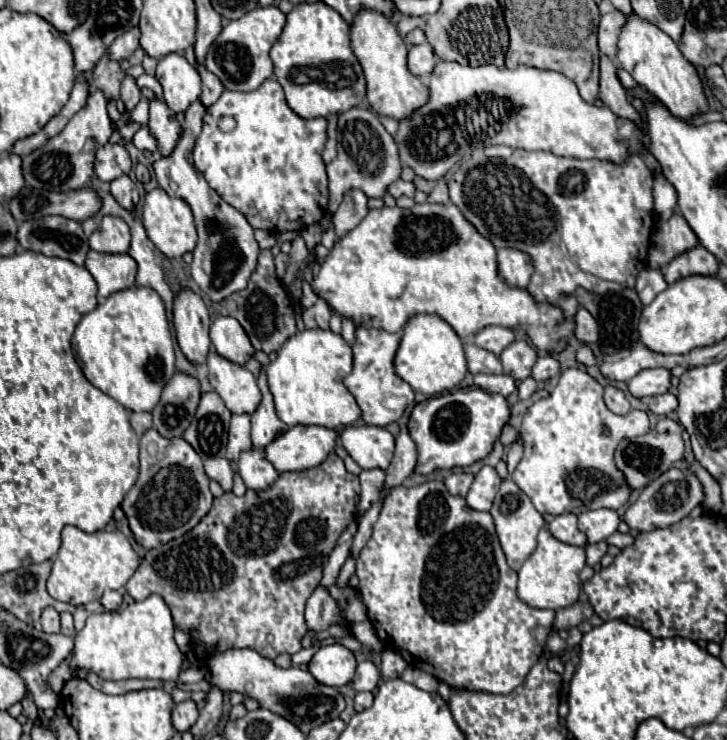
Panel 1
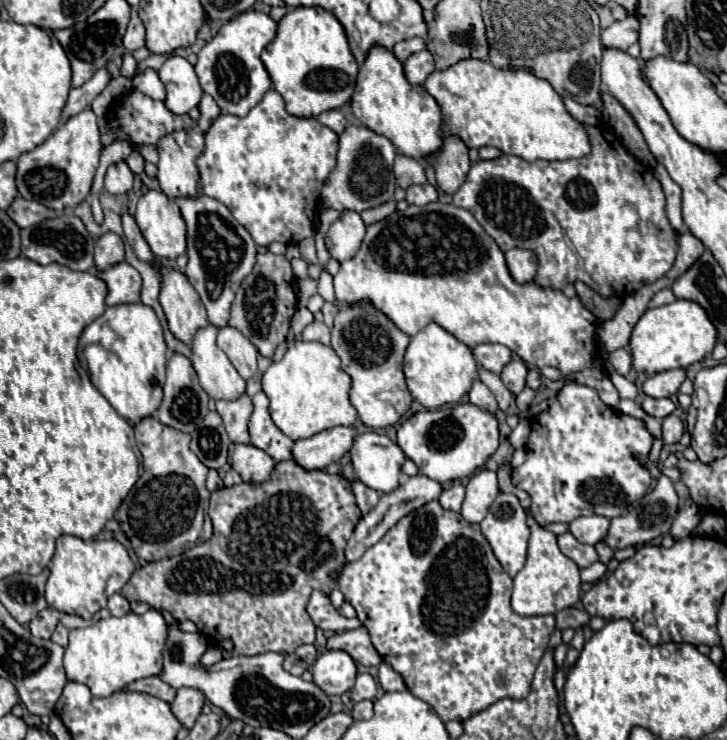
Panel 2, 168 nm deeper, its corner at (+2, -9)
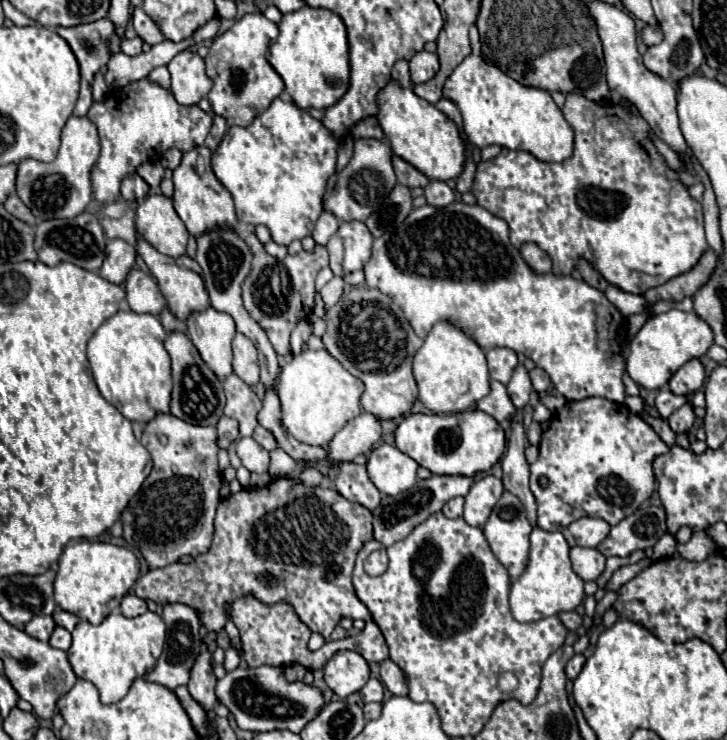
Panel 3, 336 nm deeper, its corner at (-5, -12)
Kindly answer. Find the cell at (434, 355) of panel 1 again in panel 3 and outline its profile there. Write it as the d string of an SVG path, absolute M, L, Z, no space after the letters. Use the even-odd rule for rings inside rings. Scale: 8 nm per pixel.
M450 320L438 322L426 336L422 348L414 356L414 378L418 384L418 398L436 414L464 412L490 392L490 376L484 350Z

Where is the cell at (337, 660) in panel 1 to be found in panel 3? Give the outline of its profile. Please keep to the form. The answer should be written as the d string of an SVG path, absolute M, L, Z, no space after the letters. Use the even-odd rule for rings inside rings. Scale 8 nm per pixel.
M352 650L336 652L324 666L324 680L326 684L338 694L340 698L358 692L370 678L368 662Z

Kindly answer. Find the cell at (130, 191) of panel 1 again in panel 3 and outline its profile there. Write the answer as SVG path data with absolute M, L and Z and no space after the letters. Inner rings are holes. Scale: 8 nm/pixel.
M138 240L138 254L144 258L146 266L150 268L152 276L156 278L160 290L164 292L166 300L168 300L168 310L176 312L176 316L180 316L182 320L188 318L188 312L200 310L200 308L208 308L210 300L208 300L208 292L204 286L204 280L200 276L200 266L196 264L194 258L190 258L188 254L180 256L180 258L170 258L160 254L156 248L152 248L146 240Z

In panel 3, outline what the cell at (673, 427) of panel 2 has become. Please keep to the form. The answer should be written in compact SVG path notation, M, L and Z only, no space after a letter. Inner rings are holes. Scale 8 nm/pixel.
M686 402L680 410L676 410L670 418L668 418L668 424L670 424L670 428L676 432L676 434L680 434L680 432L688 432L690 428L692 428L692 424L694 424L694 406L692 406L692 402Z

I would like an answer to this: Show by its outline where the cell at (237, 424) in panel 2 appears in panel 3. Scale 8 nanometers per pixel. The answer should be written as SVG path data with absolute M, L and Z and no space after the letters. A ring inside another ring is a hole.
M236 374L224 378L224 392L228 398L224 414L240 422L240 436L252 436L254 428L258 426L256 416L262 404L260 398Z

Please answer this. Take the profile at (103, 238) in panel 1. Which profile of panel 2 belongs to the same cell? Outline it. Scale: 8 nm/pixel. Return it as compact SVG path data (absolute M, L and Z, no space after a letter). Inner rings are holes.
M105 233L95 243L95 267L107 269L115 263L125 261L125 249L123 239L115 233Z

